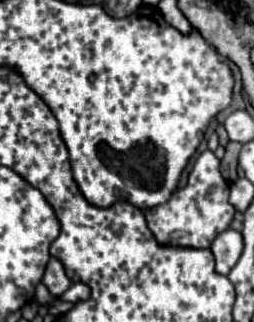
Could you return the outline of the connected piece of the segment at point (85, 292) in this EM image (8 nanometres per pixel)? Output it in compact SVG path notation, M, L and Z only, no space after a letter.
M73 284L63 296L59 296L61 300L67 302L79 302L79 300L87 300L89 298L89 286L87 284Z

